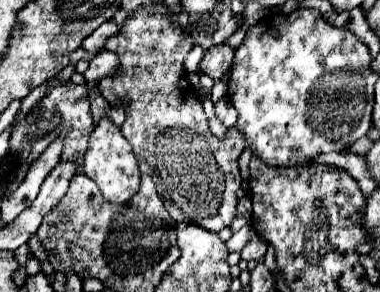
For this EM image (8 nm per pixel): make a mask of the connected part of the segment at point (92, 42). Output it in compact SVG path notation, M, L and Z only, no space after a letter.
M109 21L109 23L103 23L101 27L97 27L85 41L83 41L83 47L89 51L89 53L99 53L101 49L105 49L105 41L113 35L113 33L119 33L119 25Z

